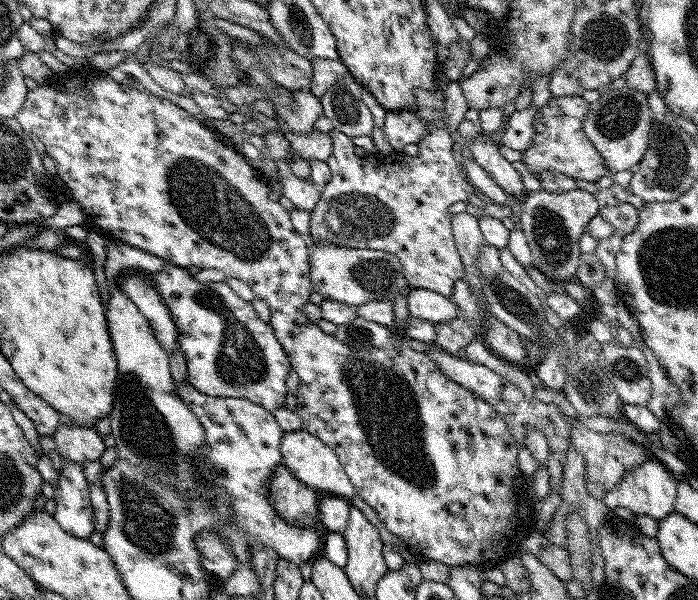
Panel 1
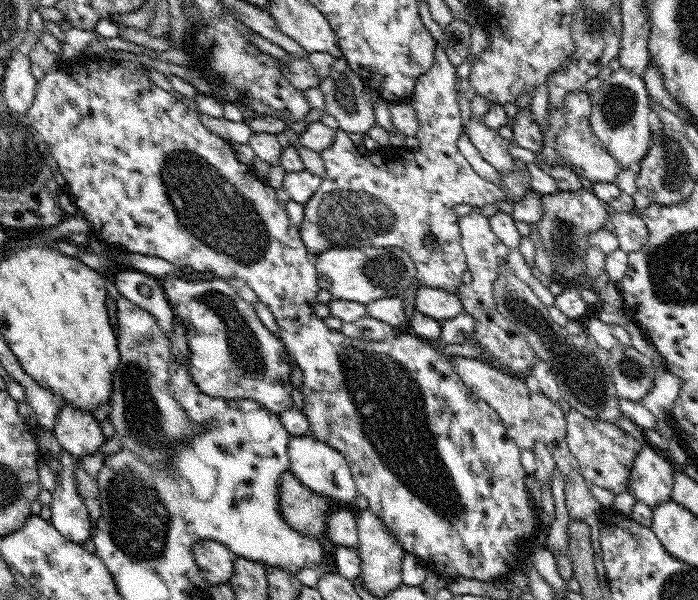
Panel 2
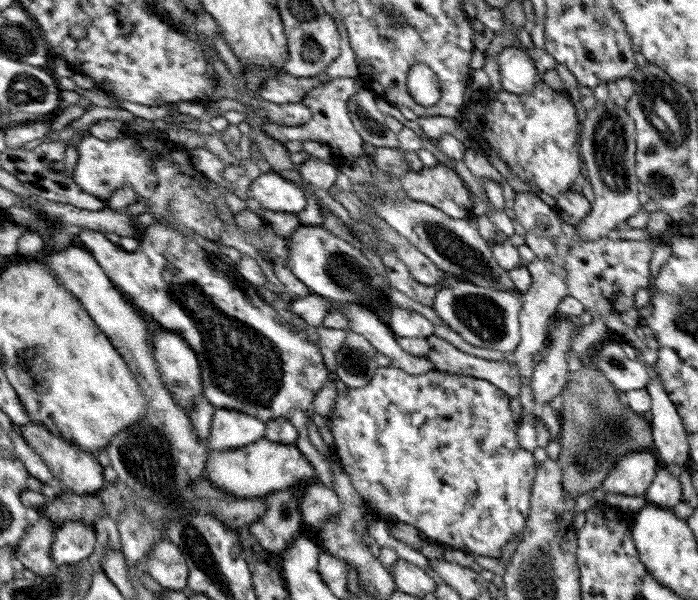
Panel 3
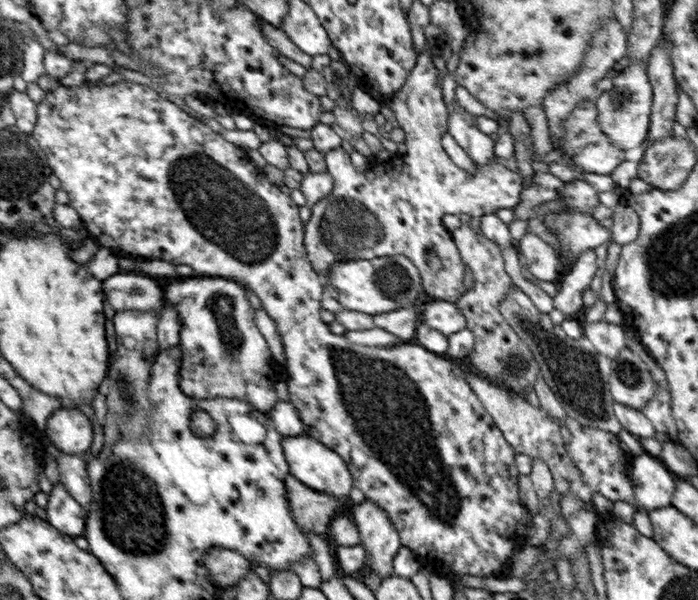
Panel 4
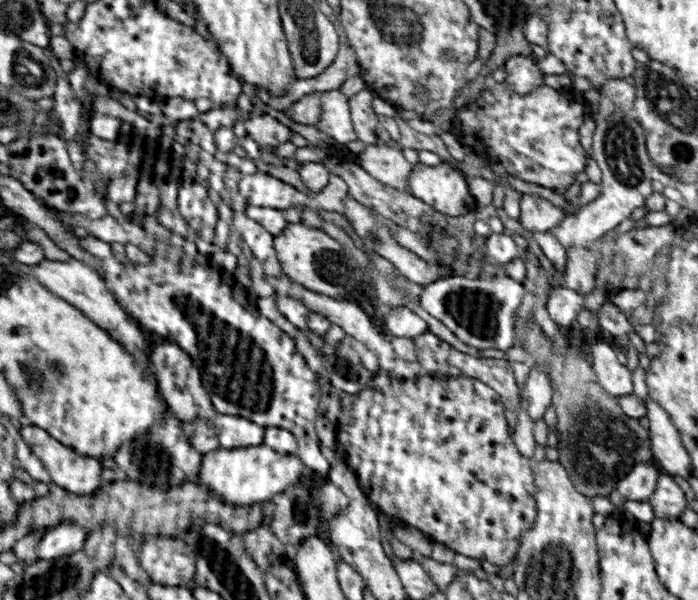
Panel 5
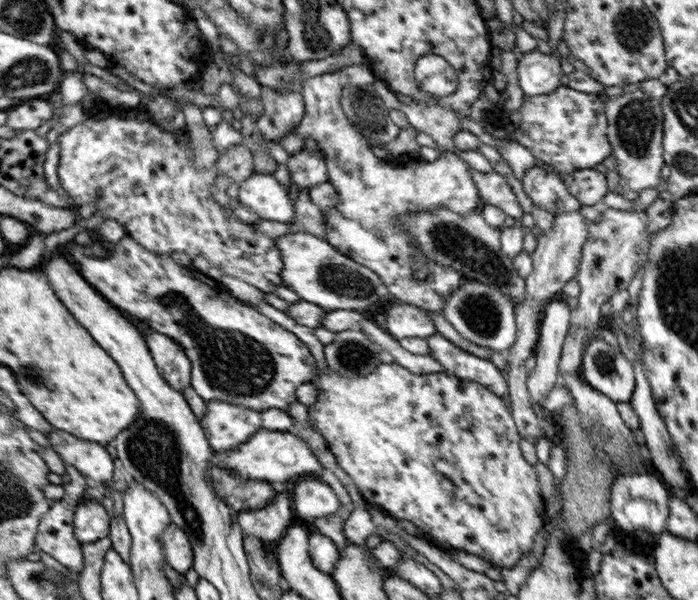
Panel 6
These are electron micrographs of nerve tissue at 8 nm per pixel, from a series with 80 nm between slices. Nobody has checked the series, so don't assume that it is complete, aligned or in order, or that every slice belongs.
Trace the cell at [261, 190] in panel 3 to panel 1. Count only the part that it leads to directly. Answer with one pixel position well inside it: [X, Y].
[304, 195]

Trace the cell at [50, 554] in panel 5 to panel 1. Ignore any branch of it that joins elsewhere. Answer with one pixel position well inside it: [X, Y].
[75, 514]

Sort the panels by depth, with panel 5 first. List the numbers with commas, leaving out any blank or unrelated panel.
5, 3, 6, 1, 2, 4

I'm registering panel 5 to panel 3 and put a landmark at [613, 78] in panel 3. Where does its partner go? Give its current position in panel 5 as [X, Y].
[620, 82]

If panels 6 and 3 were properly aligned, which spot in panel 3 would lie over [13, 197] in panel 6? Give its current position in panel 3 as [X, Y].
[35, 199]

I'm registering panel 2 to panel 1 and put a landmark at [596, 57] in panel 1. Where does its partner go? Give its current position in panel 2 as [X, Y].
[588, 45]

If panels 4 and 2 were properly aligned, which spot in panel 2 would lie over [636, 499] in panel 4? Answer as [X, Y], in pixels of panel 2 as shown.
[637, 492]

